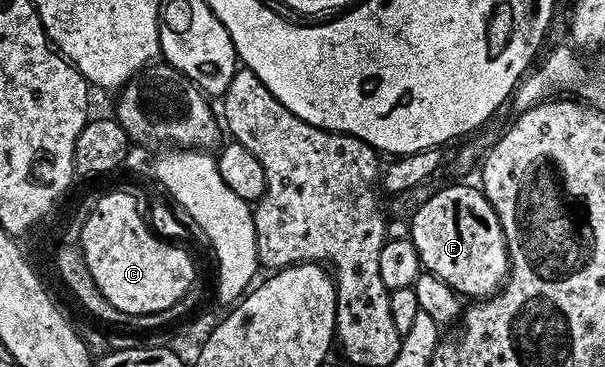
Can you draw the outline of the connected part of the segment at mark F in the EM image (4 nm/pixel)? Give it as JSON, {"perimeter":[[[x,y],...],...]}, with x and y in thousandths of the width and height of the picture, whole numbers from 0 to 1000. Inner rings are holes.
{"perimeter":[[[739,507],[721,529],[712,529],[686,572],[679,594],[676,657],[686,668],[694,728],[704,744],[721,747],[736,774],[750,785],[752,798],[779,817],[797,817],[818,798],[831,777],[841,717],[838,708],[838,657],[828,621],[828,599],[808,556],[797,515],[779,507]]]}

